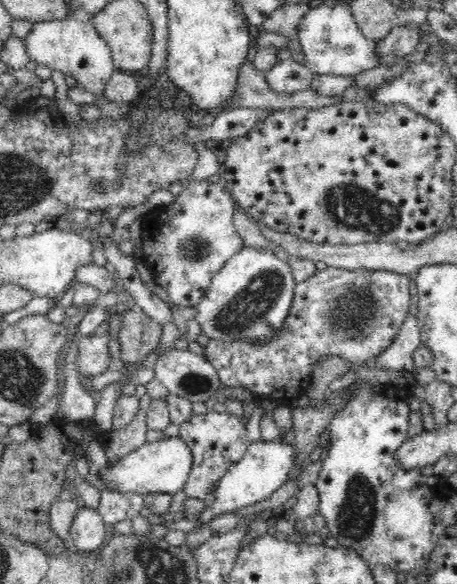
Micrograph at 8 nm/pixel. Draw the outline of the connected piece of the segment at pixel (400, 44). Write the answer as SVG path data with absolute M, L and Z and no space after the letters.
M397 24L392 31L380 41L375 42L376 56L393 55L397 58L412 54L418 48L420 33L418 28L411 25Z

